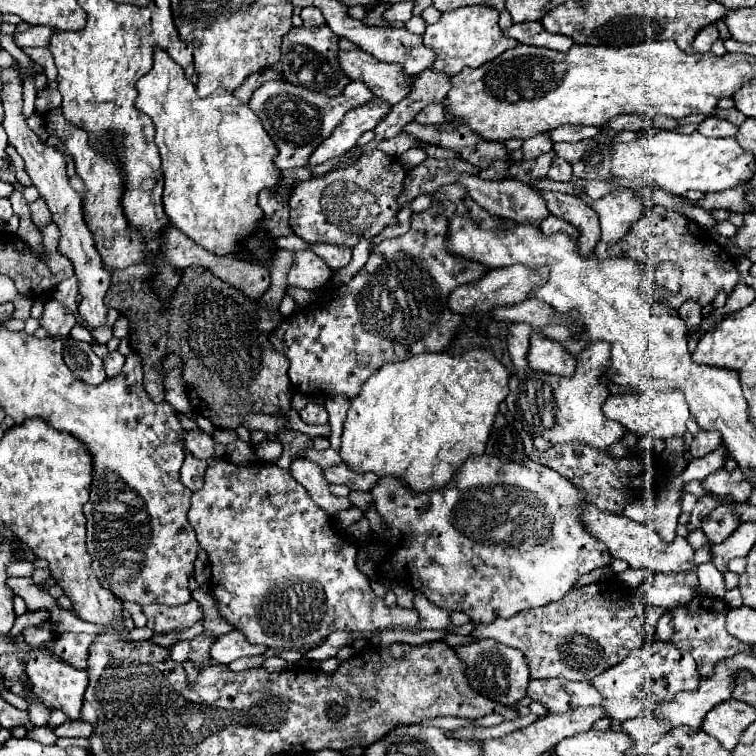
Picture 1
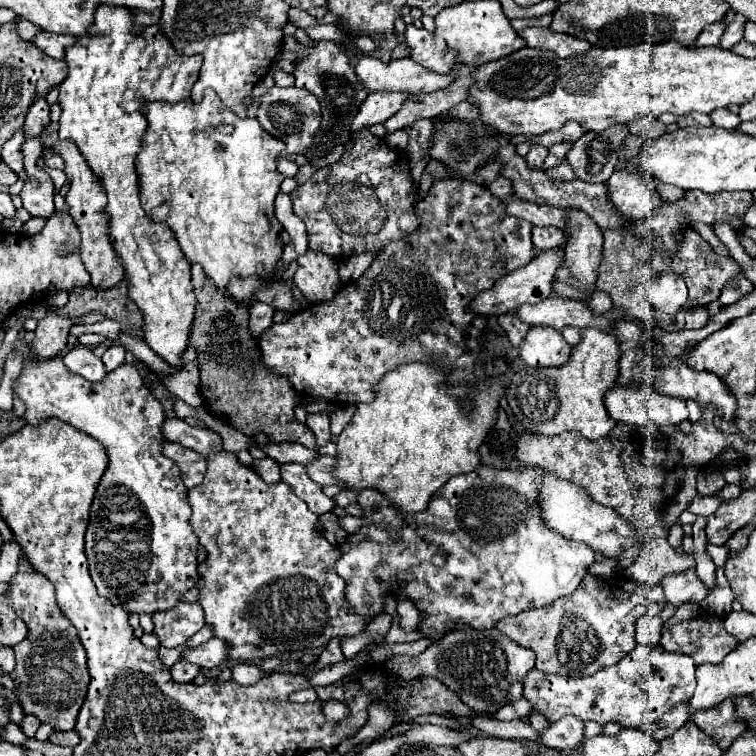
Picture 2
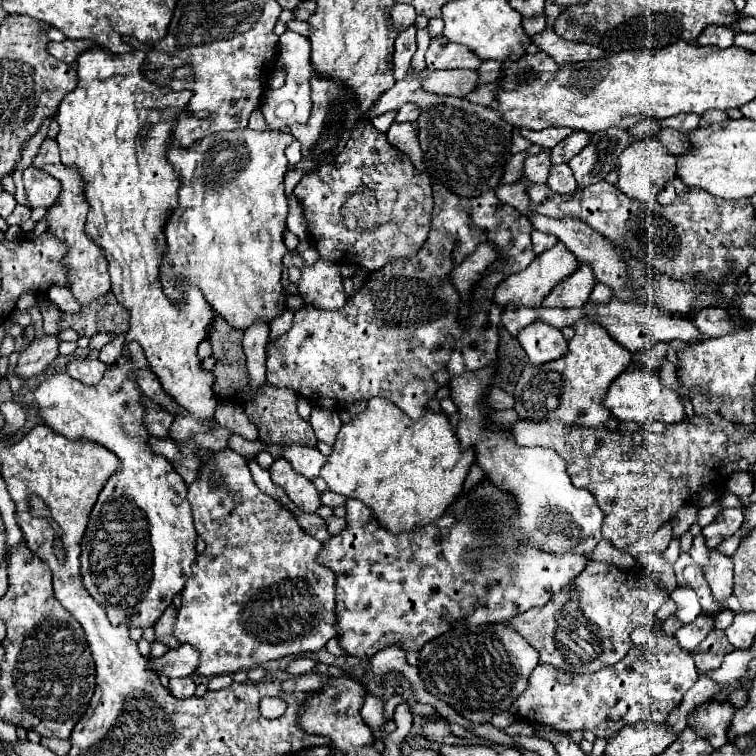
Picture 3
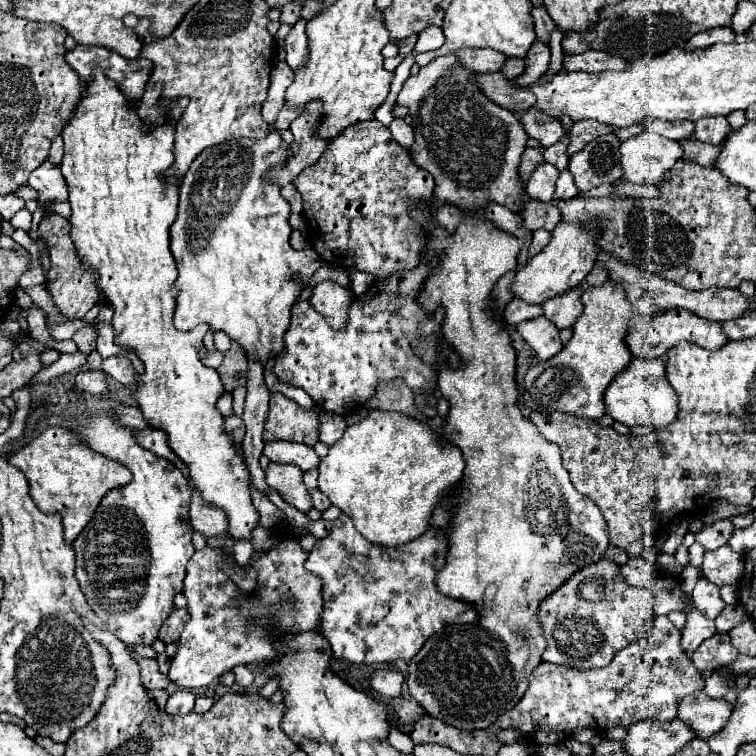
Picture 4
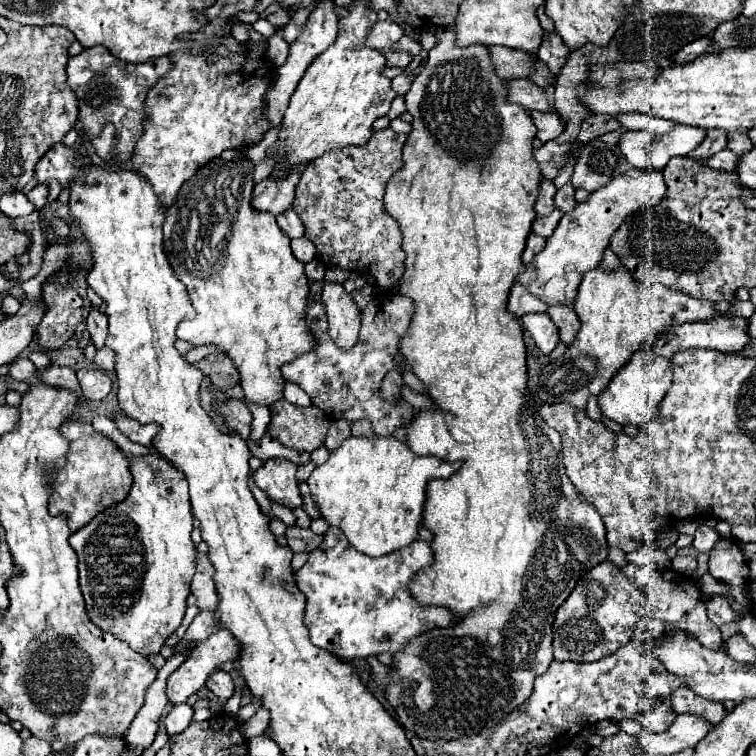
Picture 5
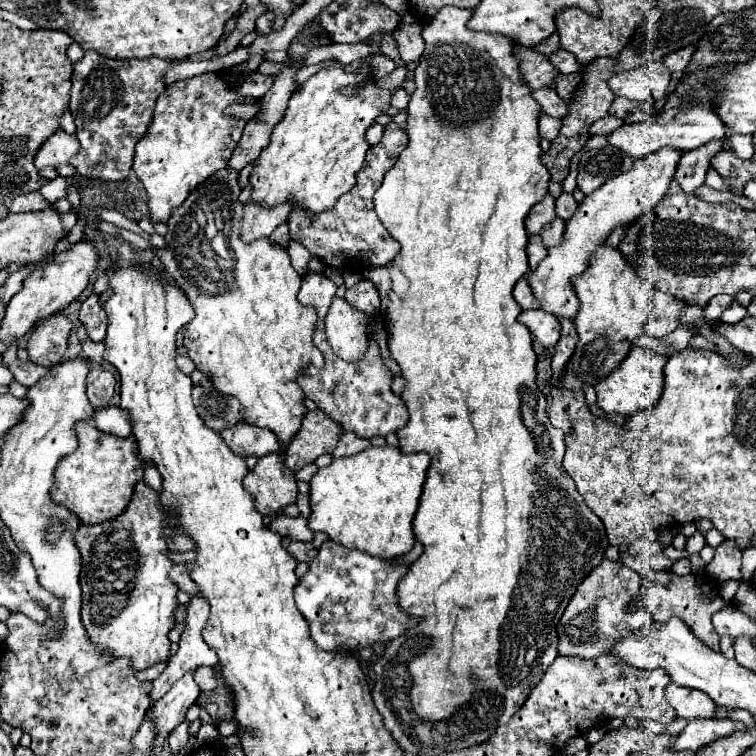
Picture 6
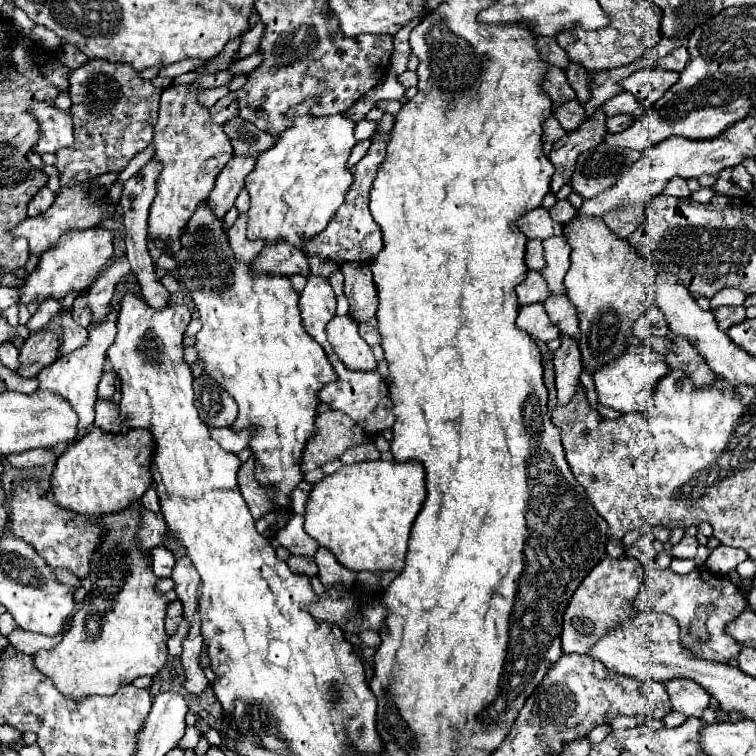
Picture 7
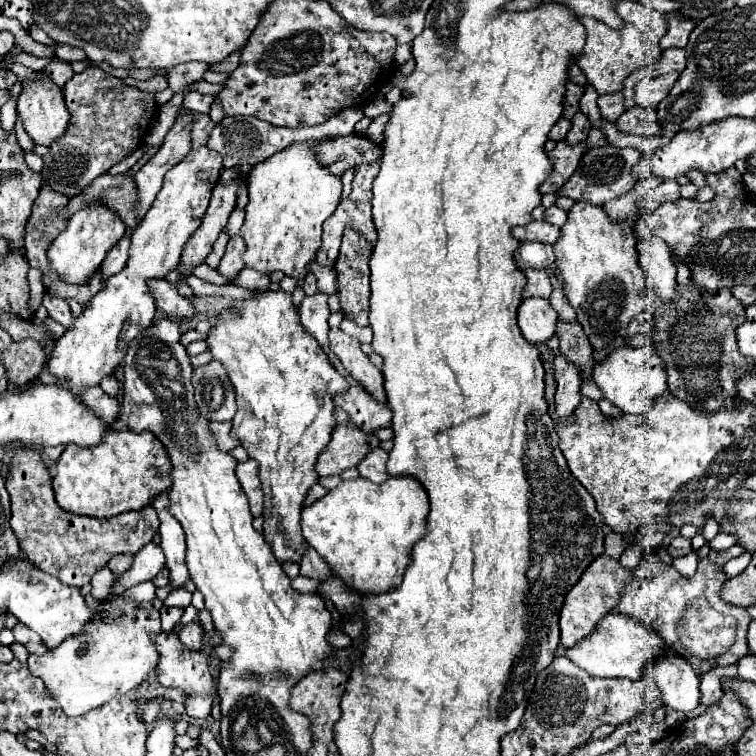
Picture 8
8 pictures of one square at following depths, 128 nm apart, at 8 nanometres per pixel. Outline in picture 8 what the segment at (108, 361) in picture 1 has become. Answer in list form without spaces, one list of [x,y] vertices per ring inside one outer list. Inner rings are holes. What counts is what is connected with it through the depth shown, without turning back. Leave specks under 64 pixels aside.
[[[126,234],[106,256],[104,264],[102,264],[102,274],[104,274],[104,280],[110,278],[112,274],[118,274],[124,266],[126,266],[126,260],[128,260],[128,248],[130,248],[130,236]]]

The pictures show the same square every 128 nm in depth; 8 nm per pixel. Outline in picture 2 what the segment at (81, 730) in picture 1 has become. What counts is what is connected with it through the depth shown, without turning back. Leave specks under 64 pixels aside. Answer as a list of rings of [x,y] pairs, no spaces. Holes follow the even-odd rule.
[[[70,730],[70,732],[52,732],[48,740],[52,744],[58,744],[58,746],[70,746],[70,748],[74,748],[80,742],[80,736],[74,734],[74,730]]]

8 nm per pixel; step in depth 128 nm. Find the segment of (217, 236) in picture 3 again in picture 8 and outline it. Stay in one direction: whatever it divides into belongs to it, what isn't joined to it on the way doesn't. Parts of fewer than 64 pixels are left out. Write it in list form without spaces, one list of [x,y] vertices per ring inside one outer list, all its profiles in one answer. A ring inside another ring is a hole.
[[[258,292],[256,298],[238,302],[236,308],[240,318],[218,322],[216,328],[210,330],[206,342],[208,350],[214,354],[214,360],[224,364],[236,388],[238,412],[232,420],[230,434],[240,442],[242,448],[246,448],[250,458],[260,462],[260,480],[266,494],[262,534],[280,562],[300,564],[306,552],[306,542],[300,530],[302,504],[308,496],[308,490],[318,482],[318,474],[314,470],[316,458],[330,442],[332,430],[336,426],[334,396],[346,392],[350,386],[332,368],[318,342],[308,332],[304,332],[298,310],[292,306],[292,296],[288,292]]]

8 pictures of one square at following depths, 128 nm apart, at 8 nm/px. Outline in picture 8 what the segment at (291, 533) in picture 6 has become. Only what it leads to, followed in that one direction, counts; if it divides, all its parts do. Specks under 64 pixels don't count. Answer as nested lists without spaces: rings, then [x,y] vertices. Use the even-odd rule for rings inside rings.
[[[308,546],[304,560],[300,562],[300,574],[306,574],[306,578],[314,578],[318,582],[326,582],[330,576],[330,570],[326,562],[322,562],[322,556]]]

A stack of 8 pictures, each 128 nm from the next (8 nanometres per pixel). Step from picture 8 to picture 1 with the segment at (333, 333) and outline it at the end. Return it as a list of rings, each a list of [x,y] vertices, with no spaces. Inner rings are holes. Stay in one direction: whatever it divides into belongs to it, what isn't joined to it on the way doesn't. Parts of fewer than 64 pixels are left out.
[[[312,250],[296,252],[294,264],[288,274],[288,284],[304,290],[320,290],[324,288],[334,272],[326,266],[326,262],[316,256]]]

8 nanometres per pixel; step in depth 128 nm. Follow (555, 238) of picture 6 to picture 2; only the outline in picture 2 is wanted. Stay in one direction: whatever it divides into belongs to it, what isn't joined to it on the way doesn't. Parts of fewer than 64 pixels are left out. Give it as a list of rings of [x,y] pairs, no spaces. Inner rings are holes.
[[[498,176],[490,186],[488,186],[488,190],[496,196],[496,198],[508,198],[508,196],[512,196],[514,194],[514,190],[512,190],[512,182],[508,180],[508,178],[504,178],[504,176]]]

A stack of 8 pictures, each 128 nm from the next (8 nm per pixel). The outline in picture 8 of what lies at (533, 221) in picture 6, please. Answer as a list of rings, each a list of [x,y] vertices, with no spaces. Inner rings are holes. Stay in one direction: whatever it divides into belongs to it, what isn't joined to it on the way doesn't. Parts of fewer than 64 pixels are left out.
[[[540,220],[540,222],[530,222],[528,226],[516,226],[512,228],[512,236],[518,242],[534,240],[534,242],[544,242],[544,244],[554,244],[560,238],[560,228]]]

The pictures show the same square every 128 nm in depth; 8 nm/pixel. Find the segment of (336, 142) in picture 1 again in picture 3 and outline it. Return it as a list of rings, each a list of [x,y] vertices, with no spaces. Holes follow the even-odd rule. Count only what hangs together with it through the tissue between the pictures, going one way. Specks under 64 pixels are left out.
[[[406,76],[396,82],[388,92],[380,96],[376,106],[370,110],[372,116],[384,114],[388,110],[398,110],[404,102],[414,102],[420,108],[418,116],[418,140],[422,146],[422,160],[426,172],[448,190],[458,196],[478,196],[500,186],[504,174],[504,164],[510,158],[512,132],[514,126],[500,124],[504,118],[486,106],[472,104],[466,98],[430,94],[422,88],[422,80]]]

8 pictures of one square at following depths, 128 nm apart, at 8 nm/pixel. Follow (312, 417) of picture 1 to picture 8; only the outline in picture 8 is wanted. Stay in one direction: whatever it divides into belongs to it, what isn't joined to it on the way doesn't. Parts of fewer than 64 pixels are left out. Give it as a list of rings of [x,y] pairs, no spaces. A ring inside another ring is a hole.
[[[374,448],[374,450],[358,464],[360,476],[366,478],[366,480],[370,480],[370,482],[376,482],[376,484],[386,482],[386,478],[388,478],[386,460],[388,460],[388,452],[384,452],[382,448]]]

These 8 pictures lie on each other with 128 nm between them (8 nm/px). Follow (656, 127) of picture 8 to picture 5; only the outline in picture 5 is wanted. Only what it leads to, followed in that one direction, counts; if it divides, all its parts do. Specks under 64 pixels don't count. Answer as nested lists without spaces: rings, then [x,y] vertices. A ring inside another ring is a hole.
[[[594,114],[592,118],[586,118],[582,122],[578,144],[586,144],[586,142],[594,140],[596,136],[606,134],[606,132],[614,132],[618,128],[622,128],[622,124],[616,118],[606,118],[604,114]]]

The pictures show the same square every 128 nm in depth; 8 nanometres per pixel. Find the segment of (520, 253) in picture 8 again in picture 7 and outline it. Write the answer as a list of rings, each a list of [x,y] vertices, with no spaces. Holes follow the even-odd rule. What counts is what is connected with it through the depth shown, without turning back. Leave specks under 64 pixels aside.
[[[528,240],[526,242],[526,266],[528,270],[542,270],[544,268],[544,250],[540,240]]]

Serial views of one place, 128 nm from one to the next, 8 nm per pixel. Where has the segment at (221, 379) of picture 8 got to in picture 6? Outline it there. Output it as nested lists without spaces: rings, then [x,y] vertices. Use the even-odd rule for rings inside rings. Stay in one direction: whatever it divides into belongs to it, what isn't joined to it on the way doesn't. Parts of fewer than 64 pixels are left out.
[[[196,384],[192,390],[192,398],[194,398],[194,406],[196,406],[200,418],[212,430],[222,432],[224,428],[240,422],[240,420],[234,420],[228,412],[230,396],[224,396],[216,388],[204,388],[202,384]]]

